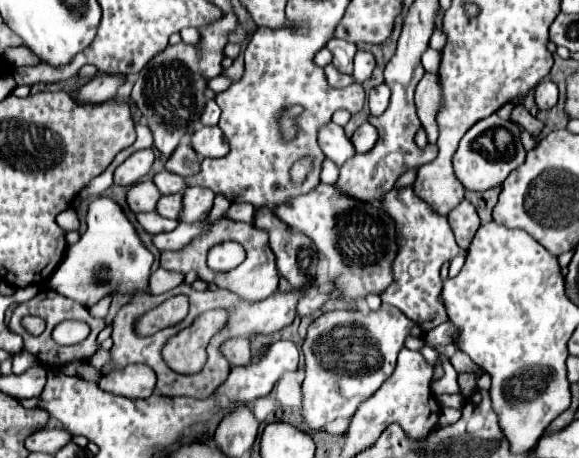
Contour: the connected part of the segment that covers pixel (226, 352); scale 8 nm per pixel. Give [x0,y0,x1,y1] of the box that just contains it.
[221,338,251,366]

